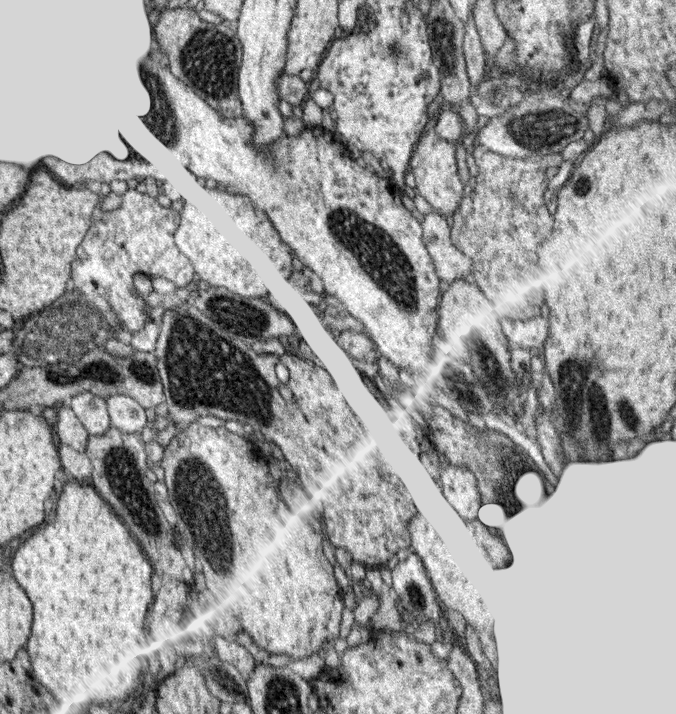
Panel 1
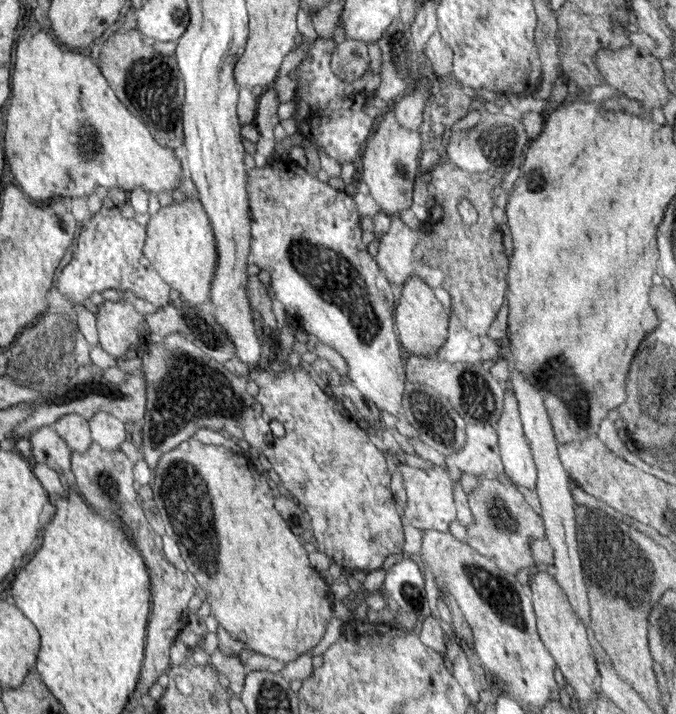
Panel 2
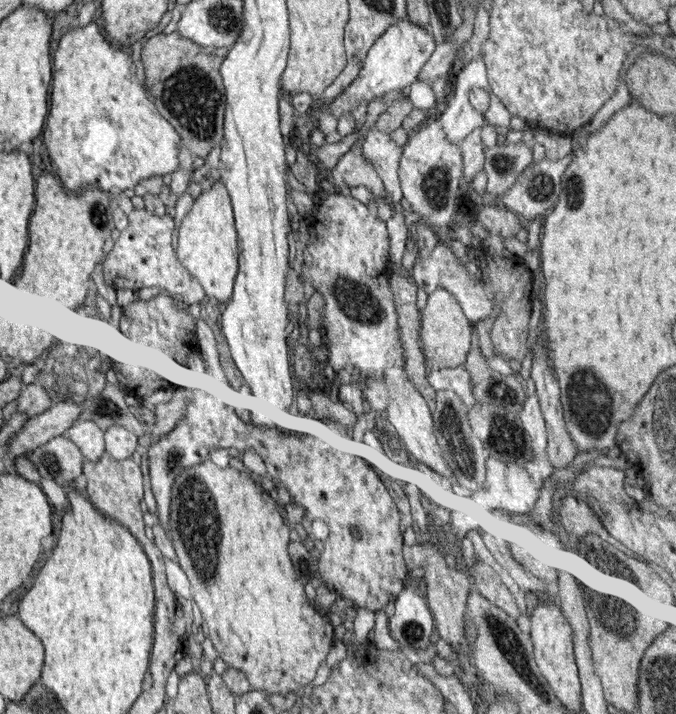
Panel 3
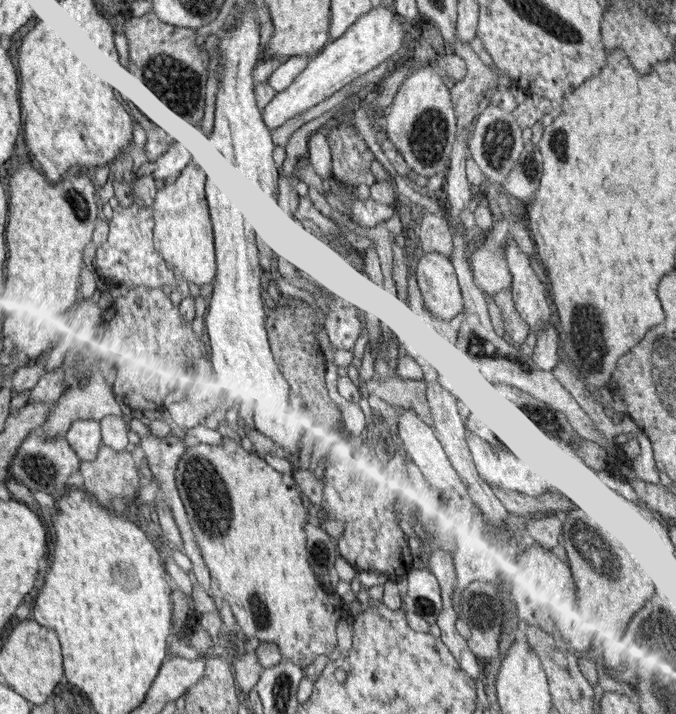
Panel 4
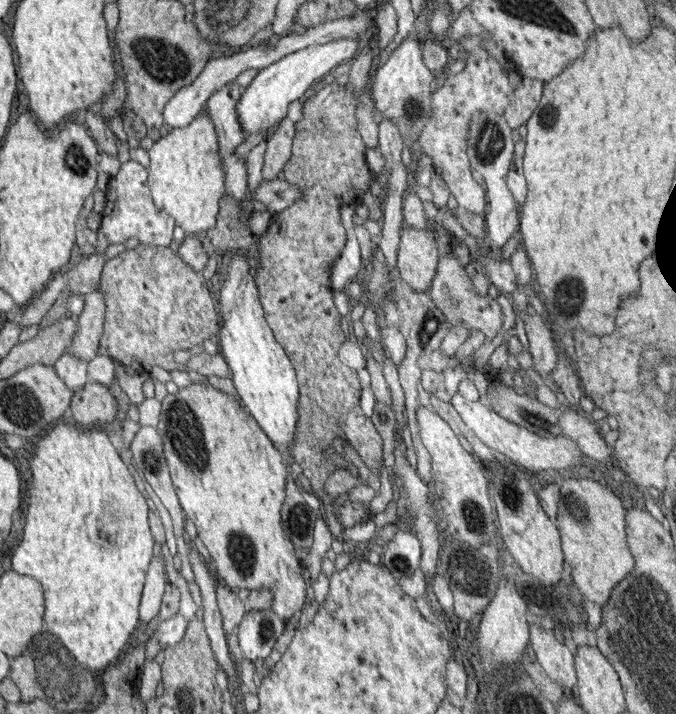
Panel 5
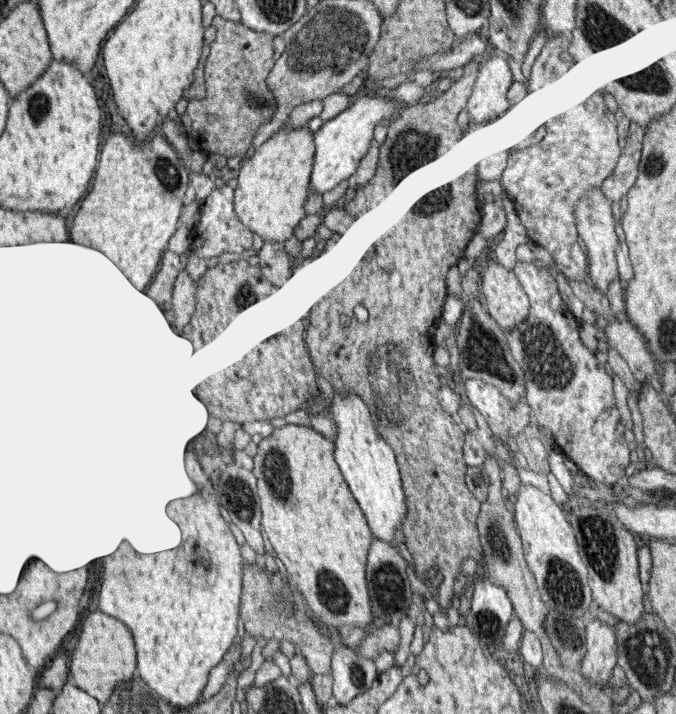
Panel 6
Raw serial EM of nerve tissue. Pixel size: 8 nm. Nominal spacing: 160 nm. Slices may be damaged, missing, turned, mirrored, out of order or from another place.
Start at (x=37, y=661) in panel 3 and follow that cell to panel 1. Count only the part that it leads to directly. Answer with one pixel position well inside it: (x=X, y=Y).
(x=4, y=619)

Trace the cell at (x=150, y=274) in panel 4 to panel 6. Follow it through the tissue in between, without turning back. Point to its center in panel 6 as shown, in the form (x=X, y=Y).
(x=218, y=232)

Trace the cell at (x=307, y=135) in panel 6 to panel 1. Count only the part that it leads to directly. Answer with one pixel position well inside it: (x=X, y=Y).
(x=226, y=251)

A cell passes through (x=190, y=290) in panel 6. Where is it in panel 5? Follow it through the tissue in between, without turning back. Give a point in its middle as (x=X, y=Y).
(x=92, y=323)

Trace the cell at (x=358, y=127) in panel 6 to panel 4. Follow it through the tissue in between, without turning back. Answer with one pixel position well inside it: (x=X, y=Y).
(x=376, y=38)

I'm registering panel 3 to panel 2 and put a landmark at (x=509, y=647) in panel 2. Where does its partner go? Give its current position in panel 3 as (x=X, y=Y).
(x=504, y=690)

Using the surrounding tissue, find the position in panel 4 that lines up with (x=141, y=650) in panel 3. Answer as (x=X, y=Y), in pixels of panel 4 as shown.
(x=153, y=640)

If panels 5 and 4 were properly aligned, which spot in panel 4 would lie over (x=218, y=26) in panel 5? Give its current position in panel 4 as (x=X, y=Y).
(x=235, y=49)

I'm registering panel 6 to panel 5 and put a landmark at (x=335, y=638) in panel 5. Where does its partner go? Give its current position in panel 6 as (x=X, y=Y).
(x=420, y=696)

